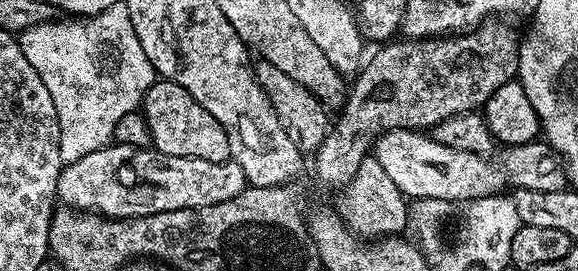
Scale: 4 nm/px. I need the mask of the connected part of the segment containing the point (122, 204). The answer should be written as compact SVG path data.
M104 147L64 164L59 173L58 199L72 210L90 211L104 218L143 217L185 208L209 207L233 199L245 188L243 169L233 159L209 163L205 159L167 157L154 151L139 151L127 165L127 153L123 147Z

